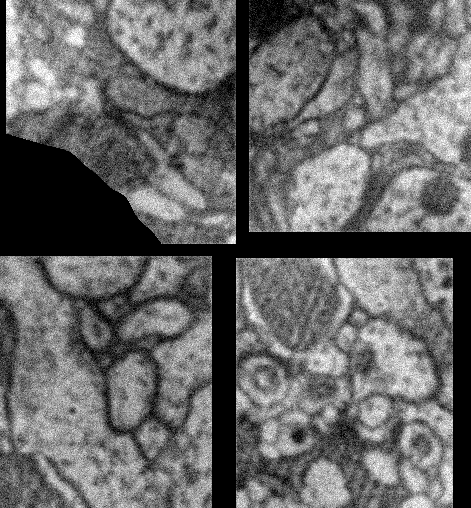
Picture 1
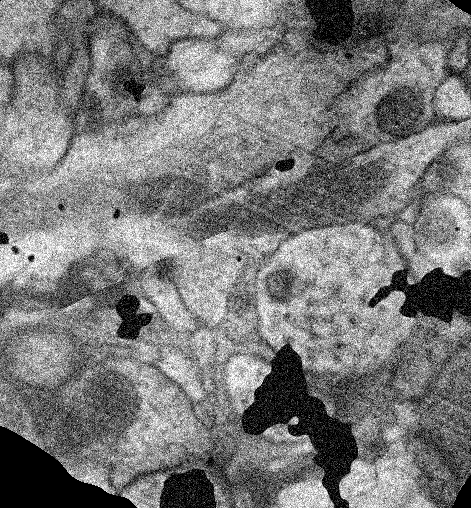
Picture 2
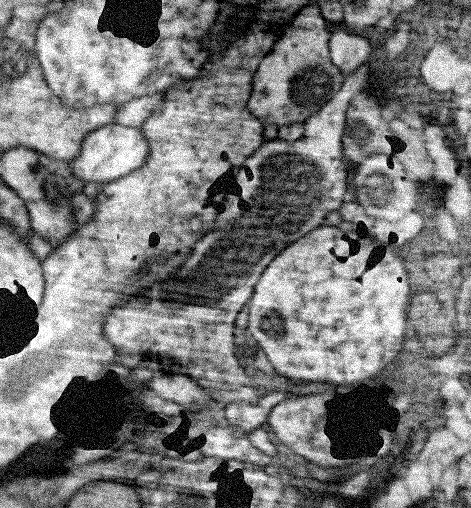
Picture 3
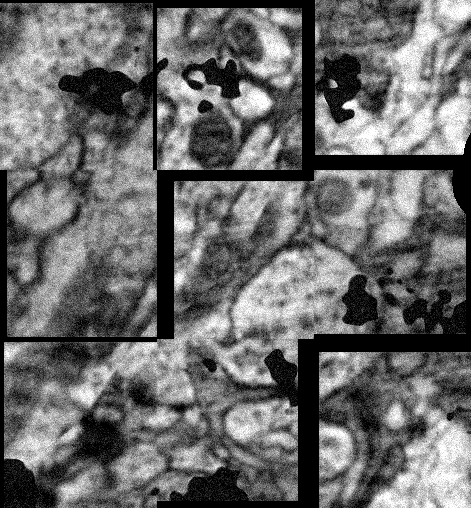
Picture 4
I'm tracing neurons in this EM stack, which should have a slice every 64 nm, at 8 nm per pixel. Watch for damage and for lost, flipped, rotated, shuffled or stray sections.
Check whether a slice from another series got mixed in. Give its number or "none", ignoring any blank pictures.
none

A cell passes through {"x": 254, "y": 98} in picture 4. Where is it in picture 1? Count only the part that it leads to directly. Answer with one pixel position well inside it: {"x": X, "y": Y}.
{"x": 375, "y": 410}

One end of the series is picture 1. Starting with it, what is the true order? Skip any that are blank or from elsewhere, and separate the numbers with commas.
1, 3, 2, 4

